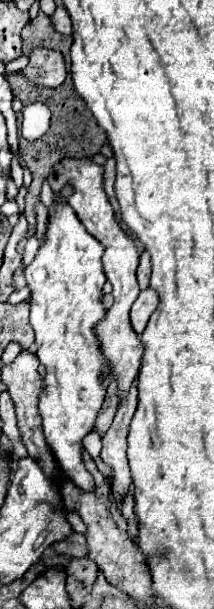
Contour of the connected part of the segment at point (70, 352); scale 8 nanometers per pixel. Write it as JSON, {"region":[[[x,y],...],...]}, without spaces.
{"region":[[[64,186],[60,196],[54,198],[54,210],[48,216],[44,240],[42,240],[32,264],[26,266],[24,276],[26,276],[26,286],[30,288],[30,324],[36,334],[34,346],[36,346],[36,354],[38,354],[40,362],[46,366],[46,376],[44,376],[46,392],[40,396],[40,414],[44,420],[44,424],[42,424],[44,436],[46,436],[48,446],[52,448],[52,454],[56,456],[56,462],[60,464],[60,470],[64,472],[64,476],[72,478],[72,482],[78,488],[92,490],[94,488],[92,476],[88,474],[88,470],[82,464],[82,438],[94,428],[96,414],[100,412],[100,406],[102,406],[104,394],[106,394],[106,386],[100,384],[100,374],[106,370],[106,366],[104,366],[104,360],[100,358],[98,340],[94,336],[96,322],[102,320],[106,314],[106,310],[102,306],[102,286],[106,282],[106,276],[104,276],[102,262],[100,262],[100,258],[104,254],[104,246],[98,240],[92,240],[92,236],[88,236],[86,228],[80,224],[78,216],[70,208],[70,204],[64,202],[64,200],[68,200],[70,192],[72,192],[72,188]]]}

